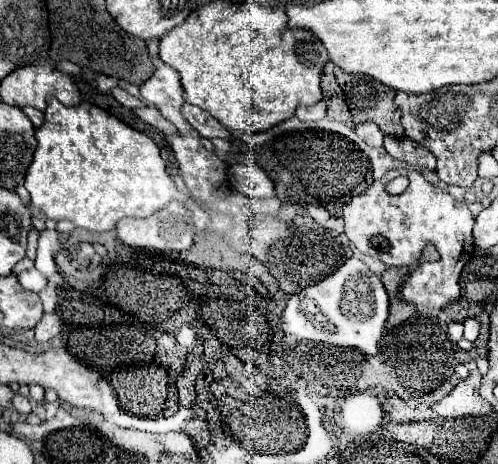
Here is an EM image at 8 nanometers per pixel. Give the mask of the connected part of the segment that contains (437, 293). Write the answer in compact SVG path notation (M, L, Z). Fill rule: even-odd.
M394 168L382 180L374 182L364 194L354 196L342 210L344 234L364 254L382 260L390 268L410 266L408 284L402 288L402 298L424 306L428 310L440 310L460 296L458 278L464 264L474 250L474 218L464 202L456 202L444 190L430 186L416 170ZM406 176L410 180L406 192L390 196L386 184L392 178ZM426 244L434 244L440 254L436 262L418 262Z

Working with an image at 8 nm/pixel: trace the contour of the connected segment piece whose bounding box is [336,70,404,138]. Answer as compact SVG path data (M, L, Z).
M336 70L340 88L344 90L348 108L358 124L370 120L384 134L402 138L404 128L400 124L400 110L394 104L394 90L372 82L372 78L356 78L354 74L342 74Z

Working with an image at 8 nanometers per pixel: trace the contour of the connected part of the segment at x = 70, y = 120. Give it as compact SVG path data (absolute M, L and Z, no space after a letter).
M48 98L48 108L44 112L44 124L36 128L38 148L34 160L28 166L24 186L32 196L32 206L42 210L52 220L70 220L80 228L90 232L108 232L118 220L126 218L146 218L130 214L154 214L156 210L168 206L172 200L180 198L172 178L166 174L166 164L160 158L158 146L142 132L126 126L110 112L82 102L78 106L64 106L56 98Z

